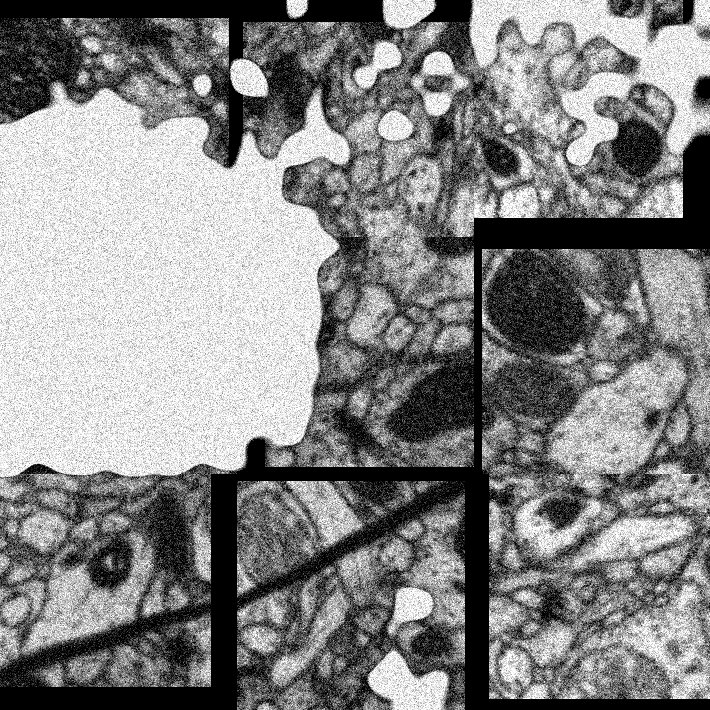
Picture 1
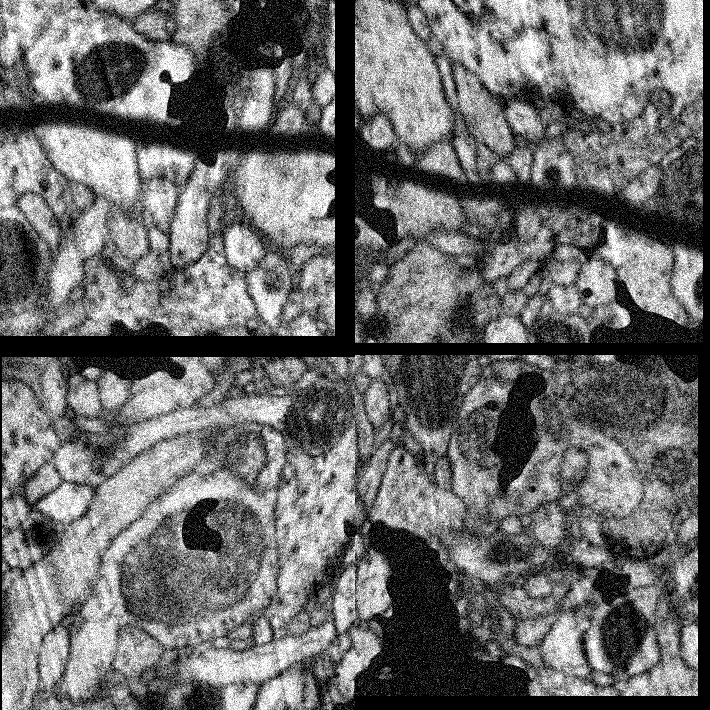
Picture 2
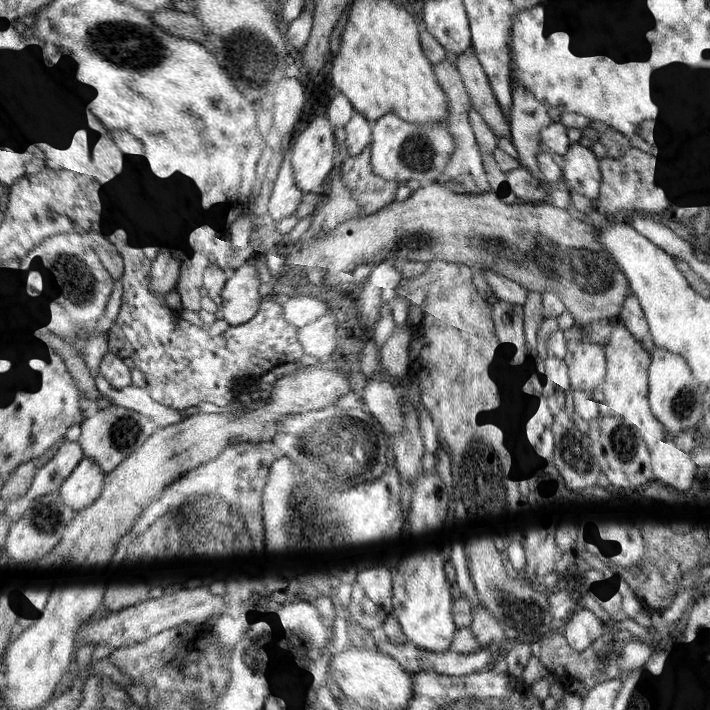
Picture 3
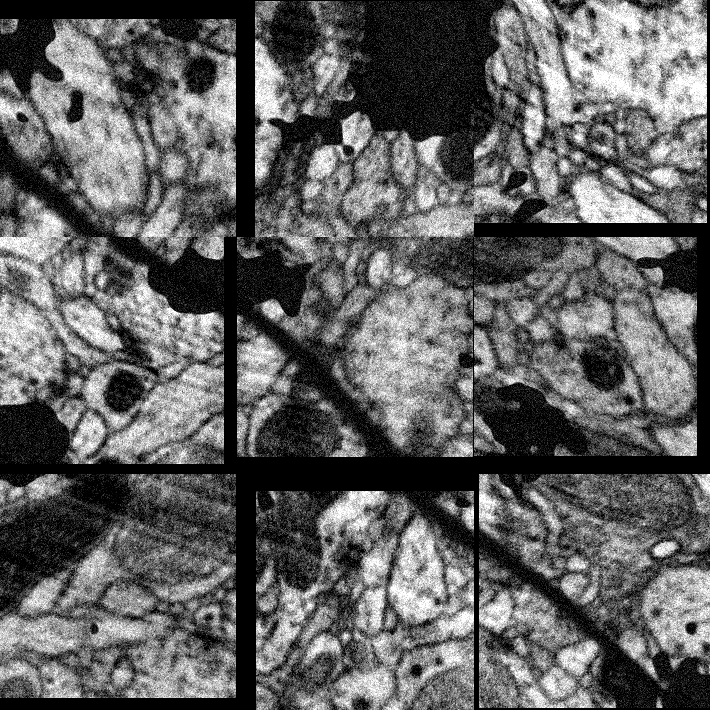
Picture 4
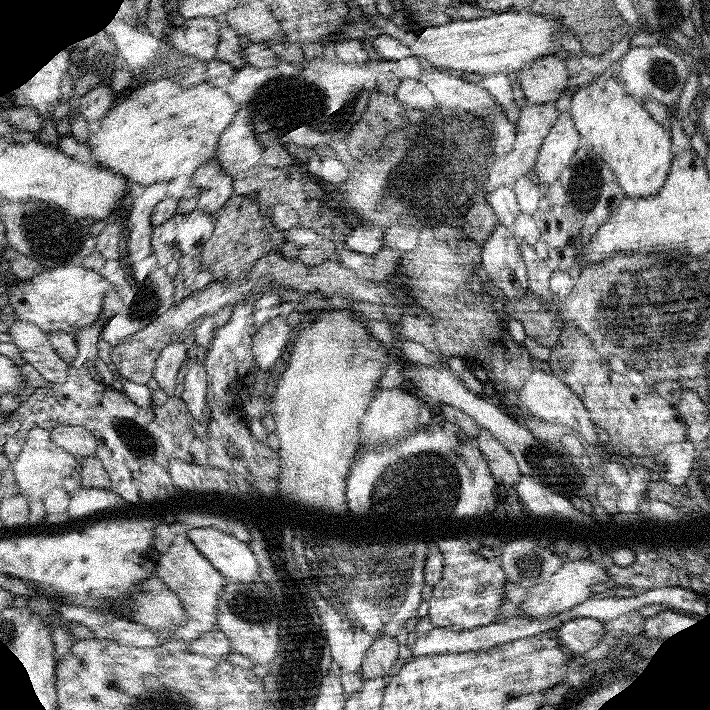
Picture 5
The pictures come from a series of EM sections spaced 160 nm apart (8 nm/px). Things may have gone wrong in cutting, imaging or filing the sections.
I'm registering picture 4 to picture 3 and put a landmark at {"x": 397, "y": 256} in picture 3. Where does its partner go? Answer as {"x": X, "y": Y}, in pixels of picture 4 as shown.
{"x": 383, "y": 253}

